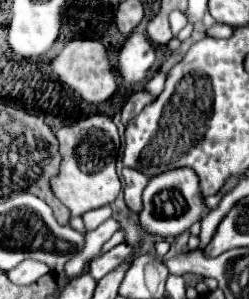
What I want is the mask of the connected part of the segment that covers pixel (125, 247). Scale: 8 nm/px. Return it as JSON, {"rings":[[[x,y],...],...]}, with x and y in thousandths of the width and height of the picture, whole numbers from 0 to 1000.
{"rings":[[[498,809],[498,816],[474,816],[466,829],[450,829],[442,843],[402,849],[394,863],[378,863],[369,883],[361,883],[361,916],[369,916],[369,930],[402,936],[402,930],[426,923],[434,910],[450,910],[450,896],[474,890],[522,843],[530,843],[530,823]]]}

